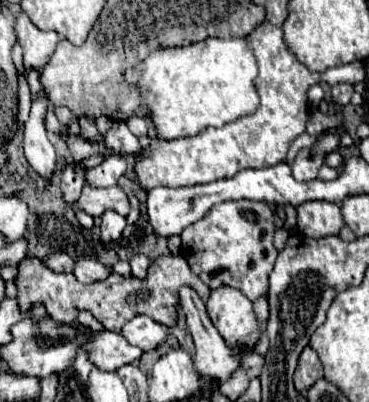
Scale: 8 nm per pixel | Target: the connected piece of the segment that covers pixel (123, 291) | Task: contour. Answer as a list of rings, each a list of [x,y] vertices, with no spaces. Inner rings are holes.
[[[182,255],[158,257],[156,261],[150,263],[144,279],[138,279],[134,275],[126,279],[112,271],[104,281],[90,285],[78,283],[78,279],[72,273],[54,273],[46,269],[44,263],[36,257],[24,259],[18,265],[18,301],[22,311],[32,307],[34,303],[44,303],[56,325],[72,325],[76,323],[80,311],[90,311],[104,325],[104,329],[112,329],[116,333],[128,319],[136,315],[148,315],[150,319],[154,319],[164,327],[174,327],[178,321],[178,303],[180,303],[178,293],[184,285],[196,289],[202,301],[208,301],[210,287],[204,285],[204,281],[196,277],[196,273],[192,273],[188,261]]]

